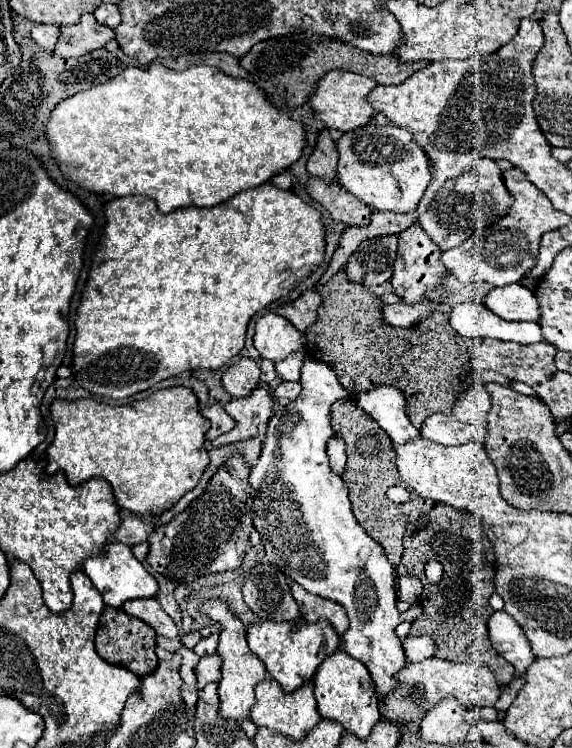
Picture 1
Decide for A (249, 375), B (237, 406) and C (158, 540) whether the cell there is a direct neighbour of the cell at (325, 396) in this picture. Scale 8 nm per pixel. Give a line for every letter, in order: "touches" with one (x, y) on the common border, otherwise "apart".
A: apart
B: touches (270, 417)
C: touches (255, 495)

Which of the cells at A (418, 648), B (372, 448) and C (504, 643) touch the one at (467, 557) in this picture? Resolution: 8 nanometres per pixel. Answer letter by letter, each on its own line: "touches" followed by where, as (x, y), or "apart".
A: touches (430, 637)
B: touches (405, 529)
C: touches (494, 648)

